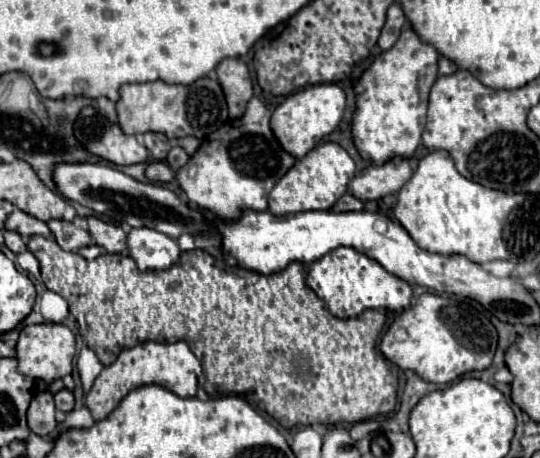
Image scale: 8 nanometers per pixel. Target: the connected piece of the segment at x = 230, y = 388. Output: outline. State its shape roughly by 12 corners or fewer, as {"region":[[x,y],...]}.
{"region":[[31,236],[105,366],[185,340],[209,396],[287,428],[395,410],[385,314],[291,262],[167,270]]}

